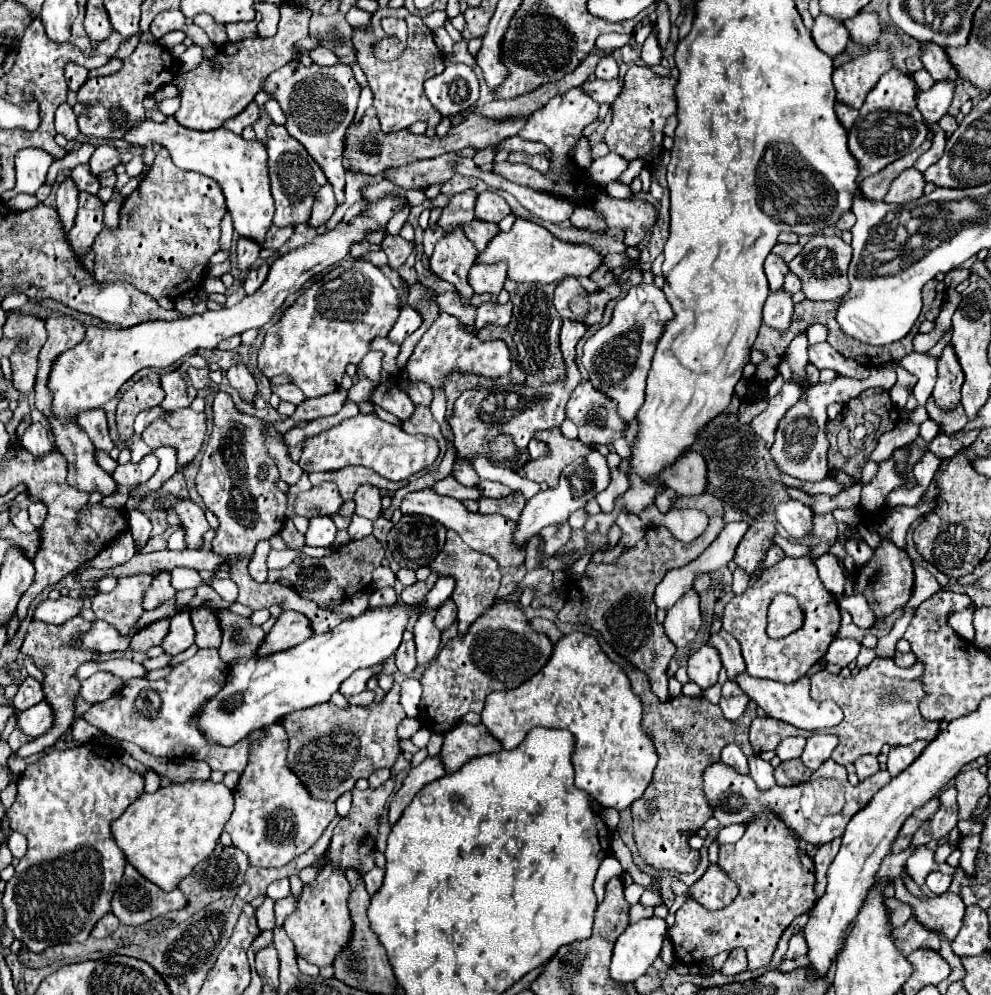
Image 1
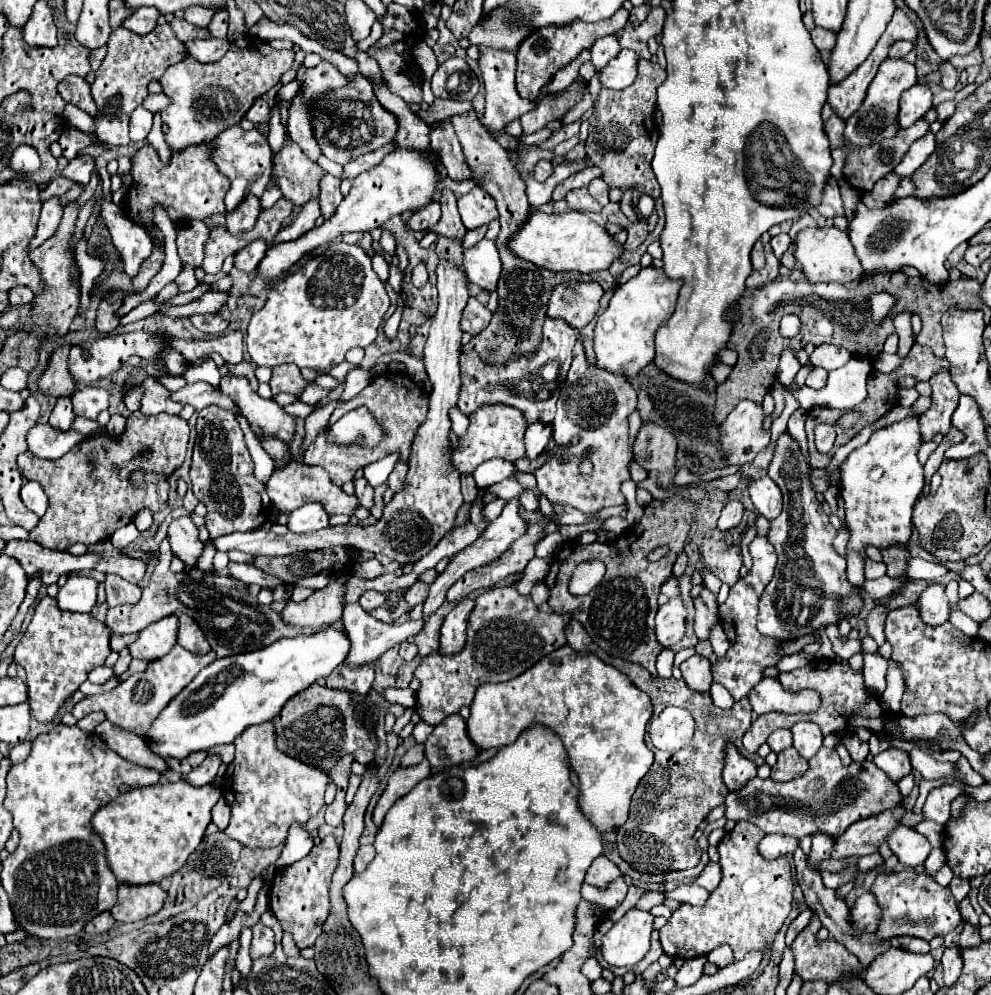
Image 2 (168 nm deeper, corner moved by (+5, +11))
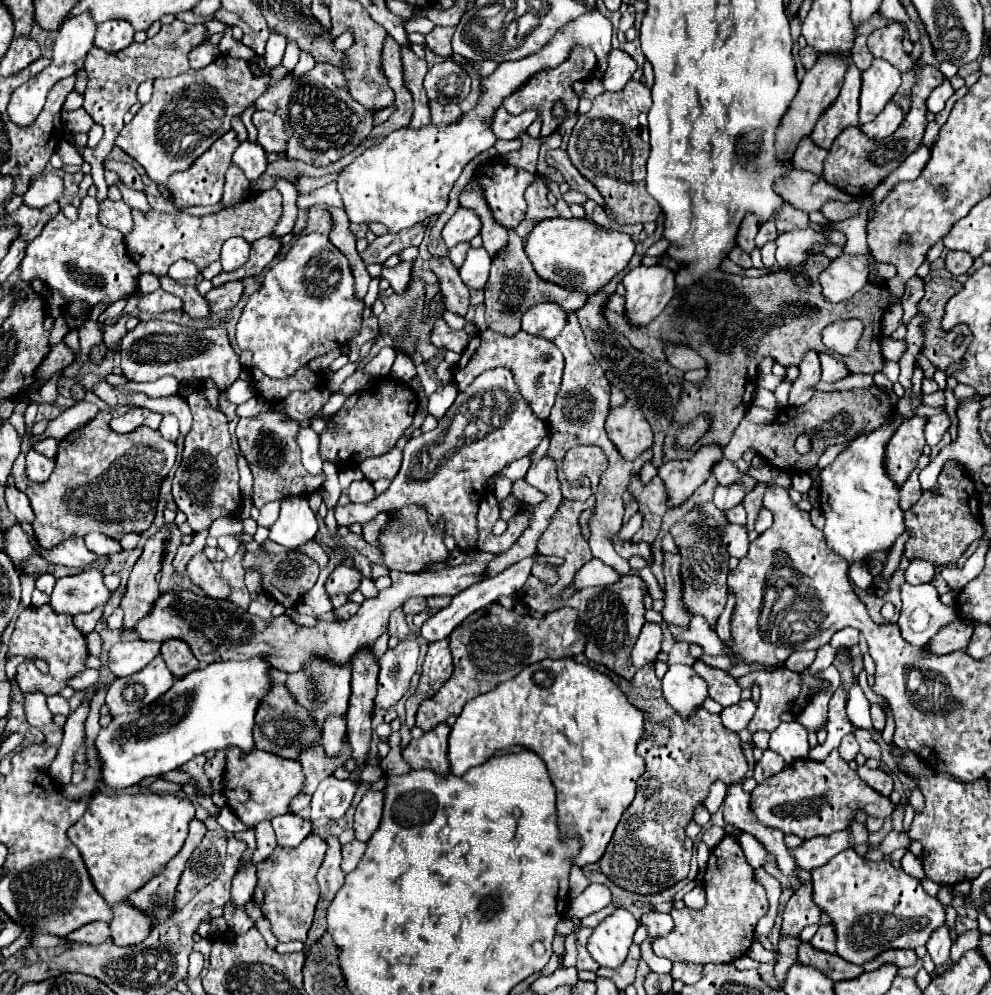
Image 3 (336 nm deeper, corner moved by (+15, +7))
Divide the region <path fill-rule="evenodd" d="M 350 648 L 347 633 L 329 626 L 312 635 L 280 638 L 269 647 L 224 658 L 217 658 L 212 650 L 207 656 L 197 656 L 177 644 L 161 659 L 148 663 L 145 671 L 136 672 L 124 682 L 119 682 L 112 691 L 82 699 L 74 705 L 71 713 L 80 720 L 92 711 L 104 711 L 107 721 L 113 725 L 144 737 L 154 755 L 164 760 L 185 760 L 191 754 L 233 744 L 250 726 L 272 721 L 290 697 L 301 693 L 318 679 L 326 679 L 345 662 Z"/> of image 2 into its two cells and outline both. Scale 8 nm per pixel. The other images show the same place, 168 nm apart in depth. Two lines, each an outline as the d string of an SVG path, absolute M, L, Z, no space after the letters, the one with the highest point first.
M327 626L324 629L319 630L318 633L313 633L312 635L280 638L269 647L263 647L262 649L249 651L247 653L237 653L237 655L230 655L229 657L217 658L217 660L211 661L210 664L206 664L204 668L196 674L196 677L192 679L190 684L184 687L184 689L178 693L178 696L171 699L168 705L164 706L164 709L161 709L154 721L151 721L151 725L147 729L147 733L144 734L146 745L148 745L148 749L150 749L154 755L158 755L158 757L164 760L185 760L186 757L191 754L197 752L209 752L209 750L217 748L219 745L233 744L234 740L237 740L238 736L241 736L242 733L245 732L245 729L248 729L250 726L259 725L266 721L272 721L274 717L280 713L280 710L282 709L282 706L286 704L286 701L290 700L290 697L294 694L301 693L303 689L316 683L318 679L326 679L326 677L328 677L328 675L330 675L338 665L341 665L342 662L347 660L350 648L351 643L346 632Z
M174 645L167 655L148 663L145 671L136 672L124 682L119 682L119 685L112 691L82 699L74 705L71 713L75 719L80 720L92 711L104 711L107 721L110 721L113 725L117 725L126 732L144 737L151 721L154 721L161 709L164 709L164 706L168 705L171 699L178 696L178 693L190 684L206 664L210 664L214 660L217 660L217 655L212 650L209 651L207 656L197 656L186 652L186 649L183 649L181 645Z

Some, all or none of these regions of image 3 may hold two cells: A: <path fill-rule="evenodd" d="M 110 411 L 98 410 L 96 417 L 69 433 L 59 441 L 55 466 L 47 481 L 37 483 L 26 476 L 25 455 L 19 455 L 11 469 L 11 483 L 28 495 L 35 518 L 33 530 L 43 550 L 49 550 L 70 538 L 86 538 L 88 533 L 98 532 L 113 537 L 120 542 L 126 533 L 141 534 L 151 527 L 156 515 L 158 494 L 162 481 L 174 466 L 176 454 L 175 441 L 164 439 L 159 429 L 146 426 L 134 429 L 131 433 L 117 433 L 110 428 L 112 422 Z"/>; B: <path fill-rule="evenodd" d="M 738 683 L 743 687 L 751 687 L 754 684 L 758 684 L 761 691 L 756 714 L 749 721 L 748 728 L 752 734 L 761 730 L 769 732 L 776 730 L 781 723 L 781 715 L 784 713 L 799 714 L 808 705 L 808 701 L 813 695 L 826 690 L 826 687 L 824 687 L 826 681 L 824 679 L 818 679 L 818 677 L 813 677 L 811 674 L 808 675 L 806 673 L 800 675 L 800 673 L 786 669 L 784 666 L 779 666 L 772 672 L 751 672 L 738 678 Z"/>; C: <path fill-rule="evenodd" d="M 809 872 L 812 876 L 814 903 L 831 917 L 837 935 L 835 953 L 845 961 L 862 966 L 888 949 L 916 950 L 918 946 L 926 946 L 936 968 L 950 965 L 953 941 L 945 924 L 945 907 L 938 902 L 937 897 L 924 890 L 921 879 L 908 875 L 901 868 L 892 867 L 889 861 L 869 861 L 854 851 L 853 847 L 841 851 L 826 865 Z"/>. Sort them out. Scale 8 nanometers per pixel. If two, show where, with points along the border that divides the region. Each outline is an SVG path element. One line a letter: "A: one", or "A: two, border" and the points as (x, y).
A: one
B: one
C: two, border (944, 924), (928, 938), (925, 943), (926, 945)

